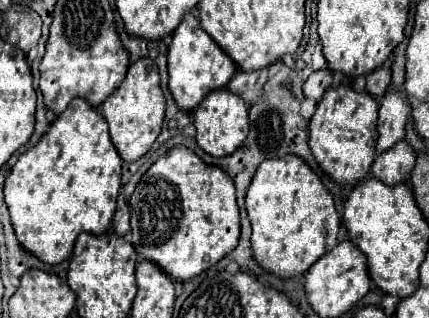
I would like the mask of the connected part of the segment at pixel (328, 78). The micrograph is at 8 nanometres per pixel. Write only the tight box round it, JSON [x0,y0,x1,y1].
[304,69,332,101]

